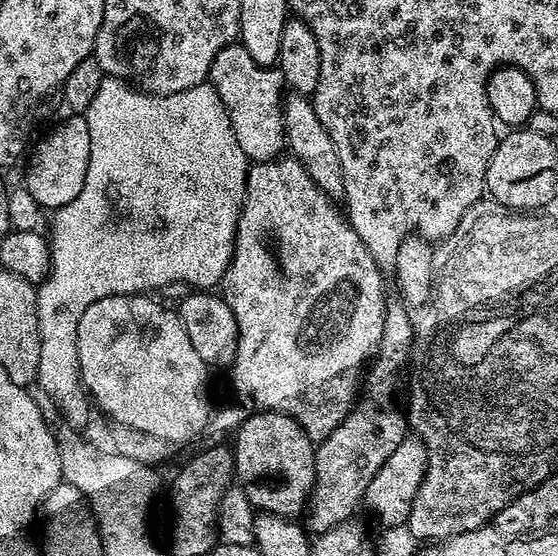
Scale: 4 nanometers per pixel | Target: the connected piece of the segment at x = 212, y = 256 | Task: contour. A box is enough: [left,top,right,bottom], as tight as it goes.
[36,77,251,427]

